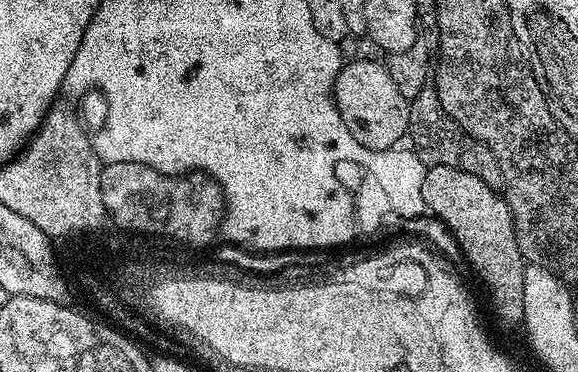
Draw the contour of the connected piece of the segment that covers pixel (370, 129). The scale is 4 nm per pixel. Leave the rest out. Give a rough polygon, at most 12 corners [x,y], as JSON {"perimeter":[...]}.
{"perimeter":[[344,62],[334,96],[361,145],[389,151],[411,104],[382,62]]}

